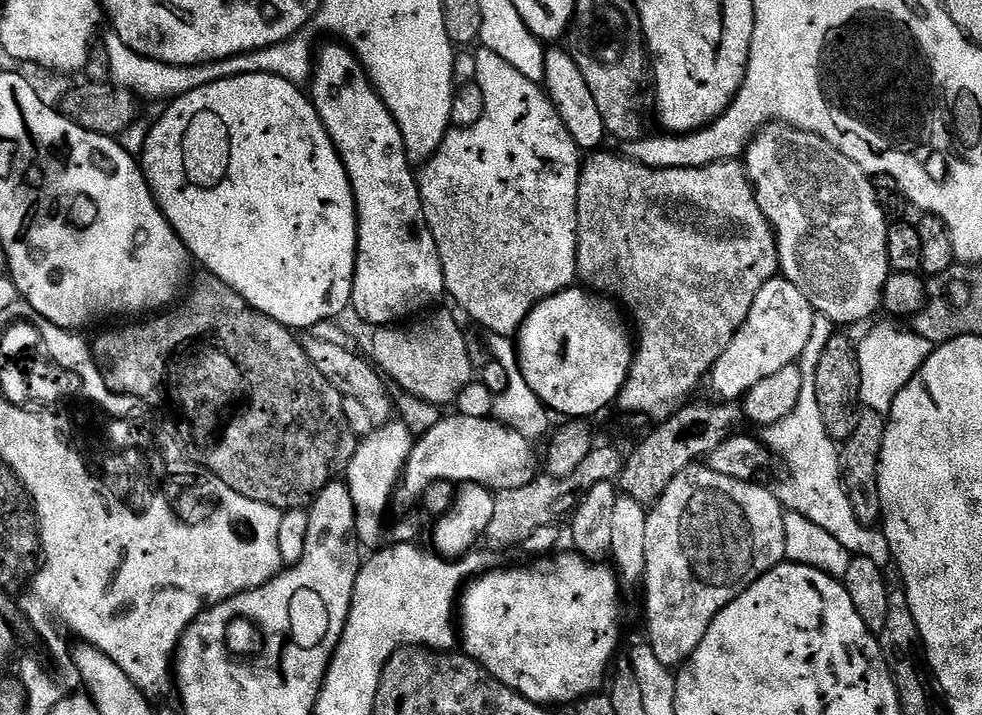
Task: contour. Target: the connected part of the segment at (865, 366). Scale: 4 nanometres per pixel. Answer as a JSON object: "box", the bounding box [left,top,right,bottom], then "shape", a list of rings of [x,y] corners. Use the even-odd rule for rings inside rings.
{"box":[856,324,934,417],"shape":[[[880,324],[872,328],[856,344],[856,357],[860,367],[860,403],[887,417],[894,406],[894,398],[914,378],[917,370],[928,360],[934,346],[926,338],[907,327],[895,328],[892,324]]]}

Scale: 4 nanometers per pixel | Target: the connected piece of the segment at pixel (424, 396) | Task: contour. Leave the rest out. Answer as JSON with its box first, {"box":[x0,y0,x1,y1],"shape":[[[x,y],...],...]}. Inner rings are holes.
{"box":[371,308,476,406],"shape":[[[446,308],[435,312],[401,326],[377,327],[373,331],[371,359],[385,377],[392,378],[404,391],[436,406],[451,405],[457,394],[473,383],[476,369],[467,353],[465,331],[457,327]]]}

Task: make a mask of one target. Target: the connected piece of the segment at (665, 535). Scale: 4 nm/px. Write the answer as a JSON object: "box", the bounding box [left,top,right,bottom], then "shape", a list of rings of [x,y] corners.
{"box":[644,466,786,669],"shape":[[[693,466],[682,470],[659,502],[651,505],[646,522],[646,570],[644,588],[644,620],[648,623],[646,642],[662,666],[679,669],[706,638],[706,630],[714,618],[734,598],[762,578],[771,568],[786,560],[786,509],[771,487],[763,488],[760,482],[726,478],[714,474],[706,466]]]}

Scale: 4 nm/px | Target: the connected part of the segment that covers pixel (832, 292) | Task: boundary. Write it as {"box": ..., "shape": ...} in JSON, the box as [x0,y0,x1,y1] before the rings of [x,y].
{"box":[742,122,890,325],"shape":[[[779,122],[764,125],[752,137],[744,150],[742,163],[758,206],[772,224],[783,279],[794,282],[817,313],[830,318],[833,325],[856,324],[870,319],[876,311],[879,313],[890,275],[886,254],[890,220],[876,196],[872,177],[818,134]]]}

